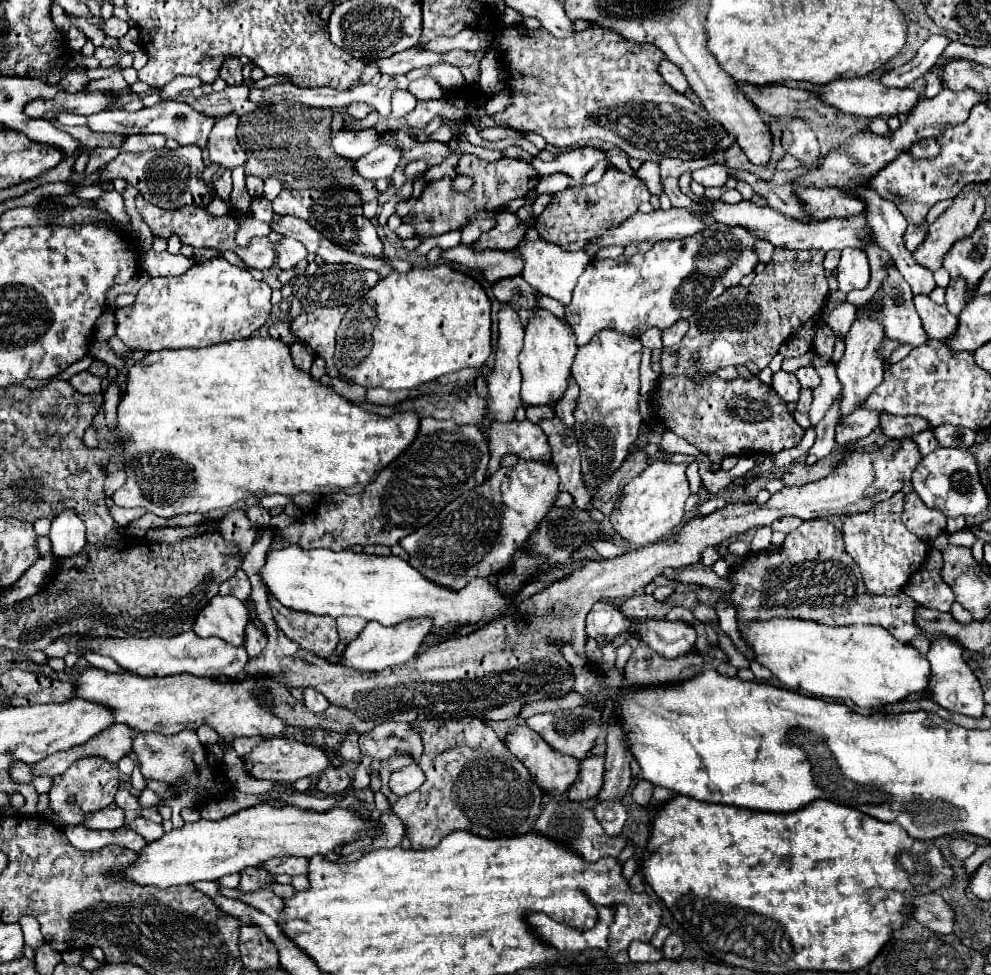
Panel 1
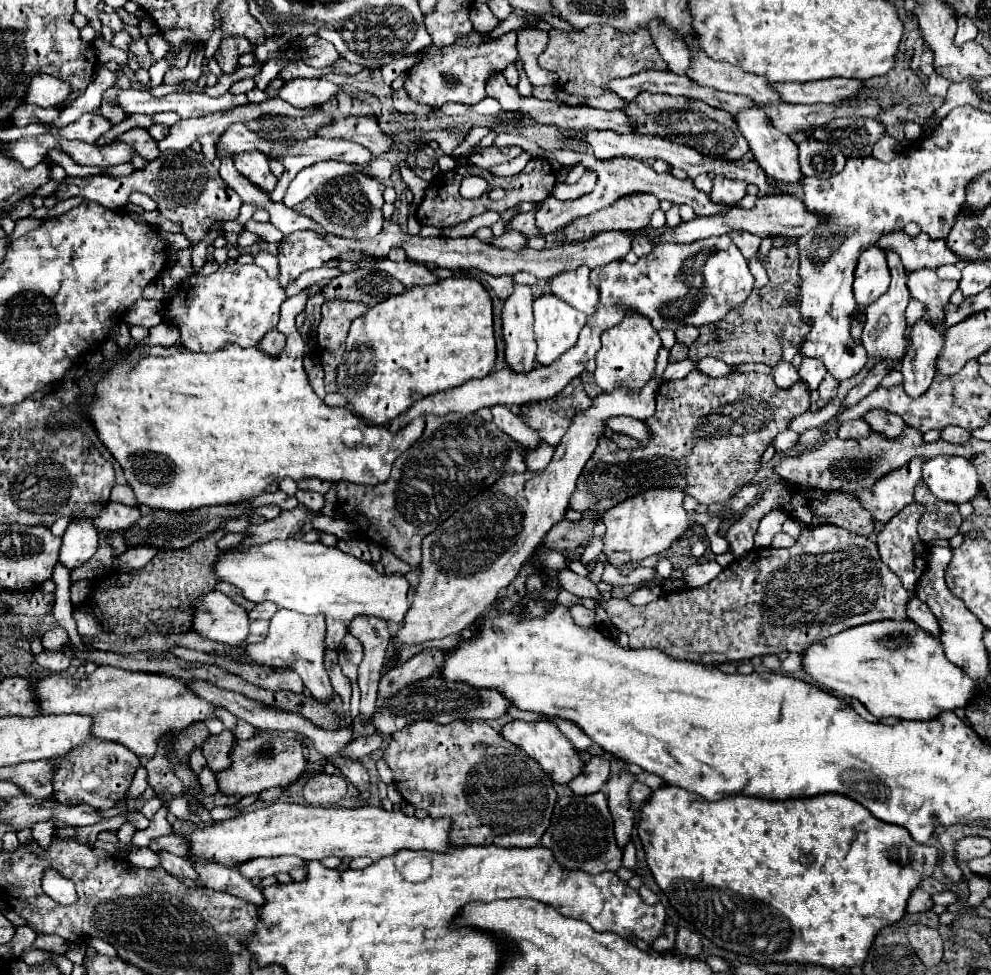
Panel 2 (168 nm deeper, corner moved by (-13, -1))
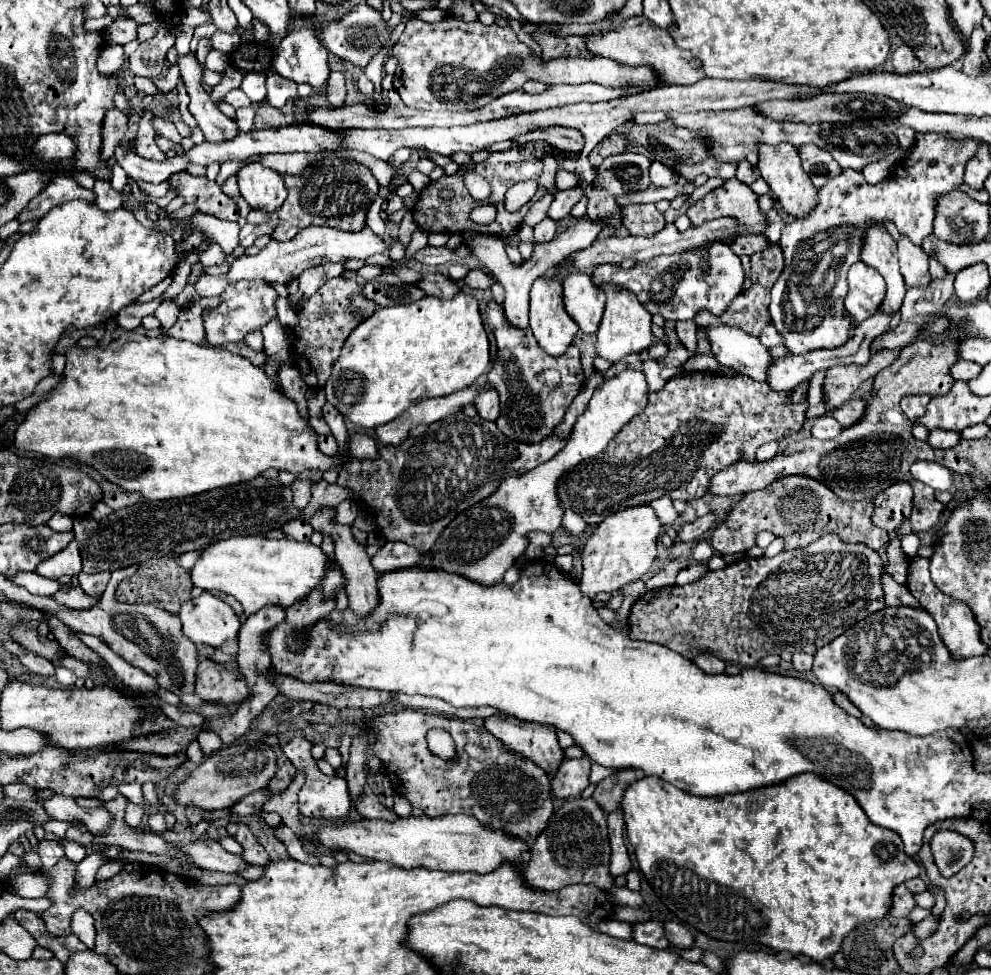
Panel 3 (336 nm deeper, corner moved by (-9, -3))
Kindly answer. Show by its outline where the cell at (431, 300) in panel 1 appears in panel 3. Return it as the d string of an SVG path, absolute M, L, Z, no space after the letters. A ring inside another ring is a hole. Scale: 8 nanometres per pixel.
M458 292L450 300L424 296L416 304L378 308L370 320L362 322L348 338L332 368L332 376L324 386L326 400L336 406L350 422L360 428L376 428L398 418L410 404L424 398L448 396L476 382L490 368L490 344L480 318L480 308L474 296Z

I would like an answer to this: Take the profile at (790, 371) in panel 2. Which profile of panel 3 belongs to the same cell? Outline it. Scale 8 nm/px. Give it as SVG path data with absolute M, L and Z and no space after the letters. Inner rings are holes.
M700 312L700 314L696 316L696 324L698 324L698 326L708 326L708 338L710 338L710 342L712 342L712 354L718 358L718 362L720 362L722 366L732 366L732 364L734 364L732 358L768 358L768 364L770 364L772 356L770 356L770 352L760 344L758 338L754 338L754 336L750 336L750 334L738 330L738 328L724 326L724 324L720 322L720 318L710 316L708 312Z

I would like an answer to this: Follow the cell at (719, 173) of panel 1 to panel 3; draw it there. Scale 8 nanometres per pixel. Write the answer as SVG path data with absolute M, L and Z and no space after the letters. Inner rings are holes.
M730 178L720 188L708 192L690 210L692 224L714 220L720 216L732 216L748 226L748 232L762 234L766 230L766 214L758 208L758 196L740 180Z

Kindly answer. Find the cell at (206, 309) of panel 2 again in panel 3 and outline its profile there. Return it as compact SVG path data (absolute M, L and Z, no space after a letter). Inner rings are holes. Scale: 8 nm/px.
M240 280L230 284L222 294L220 294L220 306L214 308L206 308L202 312L202 322L204 322L204 346L218 346L224 348L230 342L238 344L244 340L244 336L248 332L254 330L262 330L262 326L266 326L266 322L276 318L276 298L278 292L264 280Z

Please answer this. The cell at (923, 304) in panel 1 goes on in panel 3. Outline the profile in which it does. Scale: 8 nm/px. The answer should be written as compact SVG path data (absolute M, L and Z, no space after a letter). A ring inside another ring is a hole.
M900 236L898 256L900 256L900 272L904 276L906 286L924 288L930 284L928 256L922 252L920 246L910 244L910 240L906 236Z

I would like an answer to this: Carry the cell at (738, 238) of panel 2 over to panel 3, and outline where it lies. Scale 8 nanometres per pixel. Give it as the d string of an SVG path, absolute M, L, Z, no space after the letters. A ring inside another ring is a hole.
M748 234L748 236L740 236L732 242L732 250L738 254L738 256L744 256L744 254L754 254L758 250L764 250L768 246L768 240L764 234Z

